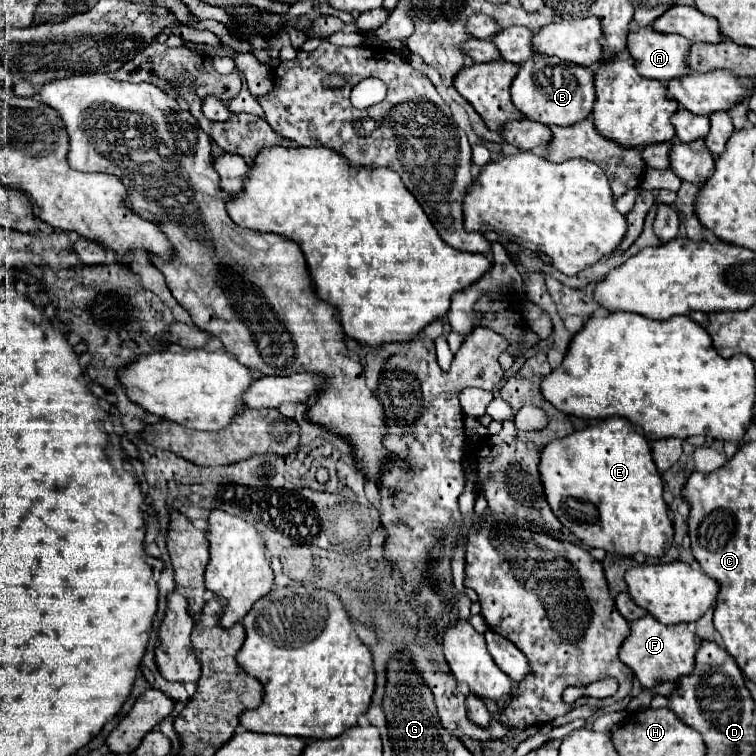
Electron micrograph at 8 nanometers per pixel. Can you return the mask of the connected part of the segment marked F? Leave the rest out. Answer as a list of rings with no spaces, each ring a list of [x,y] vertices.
[[[645,615],[631,623],[631,635],[623,641],[619,659],[633,671],[643,687],[651,689],[659,681],[677,681],[681,675],[689,675],[695,667],[695,653],[697,641],[687,629],[687,623],[663,625],[651,615]]]

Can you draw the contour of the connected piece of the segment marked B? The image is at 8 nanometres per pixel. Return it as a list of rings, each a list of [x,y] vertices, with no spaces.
[[[533,55],[533,59],[521,65],[519,75],[511,85],[513,105],[531,121],[543,125],[573,125],[585,119],[593,111],[595,85],[593,71],[581,65],[567,65],[557,57]]]

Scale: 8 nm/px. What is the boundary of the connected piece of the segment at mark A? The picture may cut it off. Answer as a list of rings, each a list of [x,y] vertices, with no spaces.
[[[639,27],[627,33],[627,49],[635,59],[637,73],[647,79],[669,83],[673,77],[689,73],[685,63],[689,41],[681,35],[665,35],[651,27]]]

